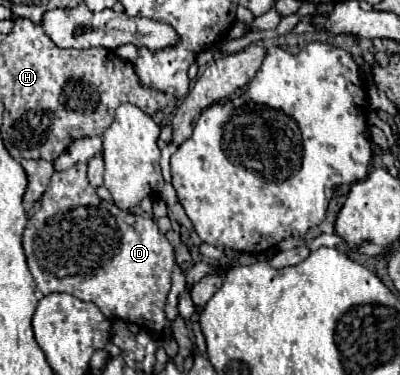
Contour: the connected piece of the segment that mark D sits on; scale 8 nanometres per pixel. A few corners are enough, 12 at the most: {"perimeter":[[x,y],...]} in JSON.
{"perimeter":[[52,175],[22,243],[44,295],[162,339],[174,249],[154,219]]}

